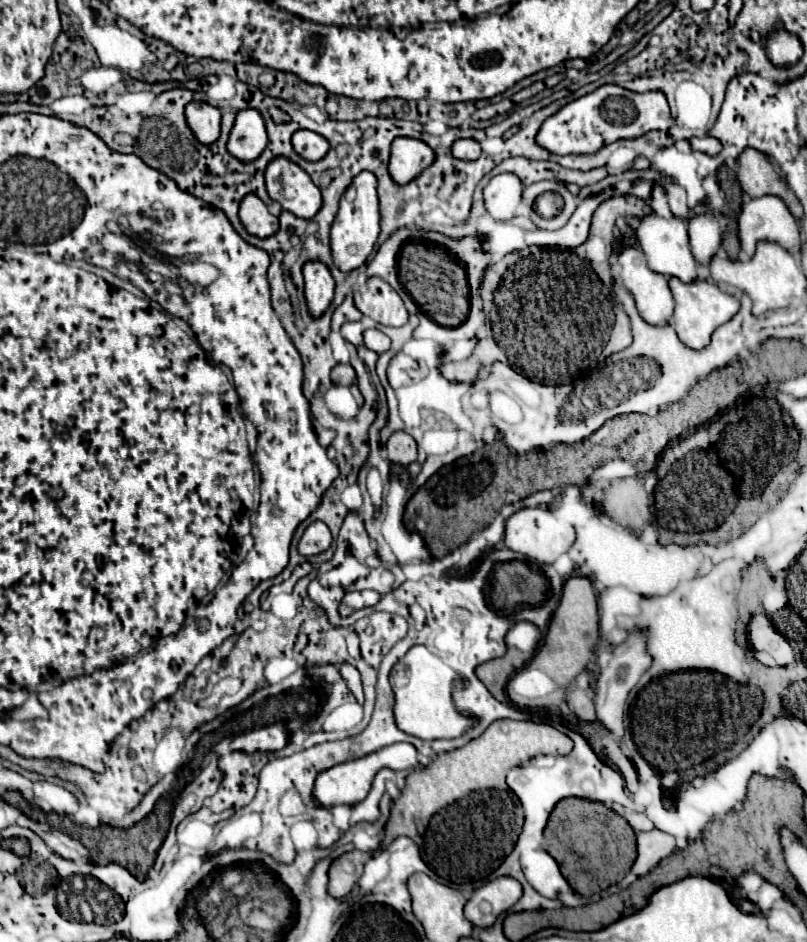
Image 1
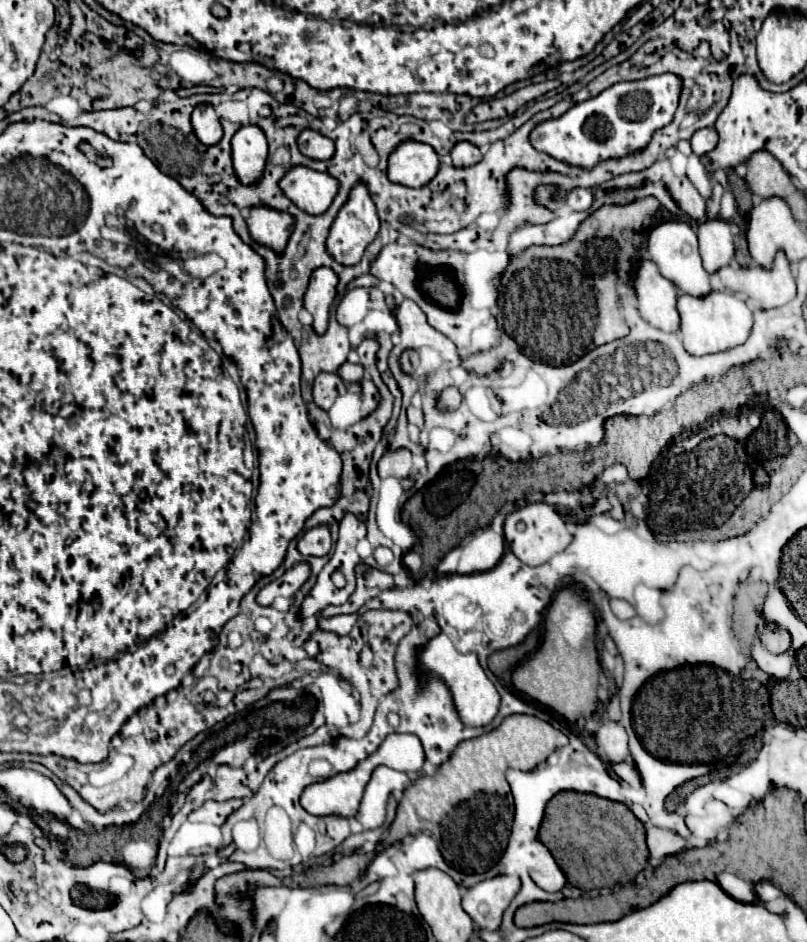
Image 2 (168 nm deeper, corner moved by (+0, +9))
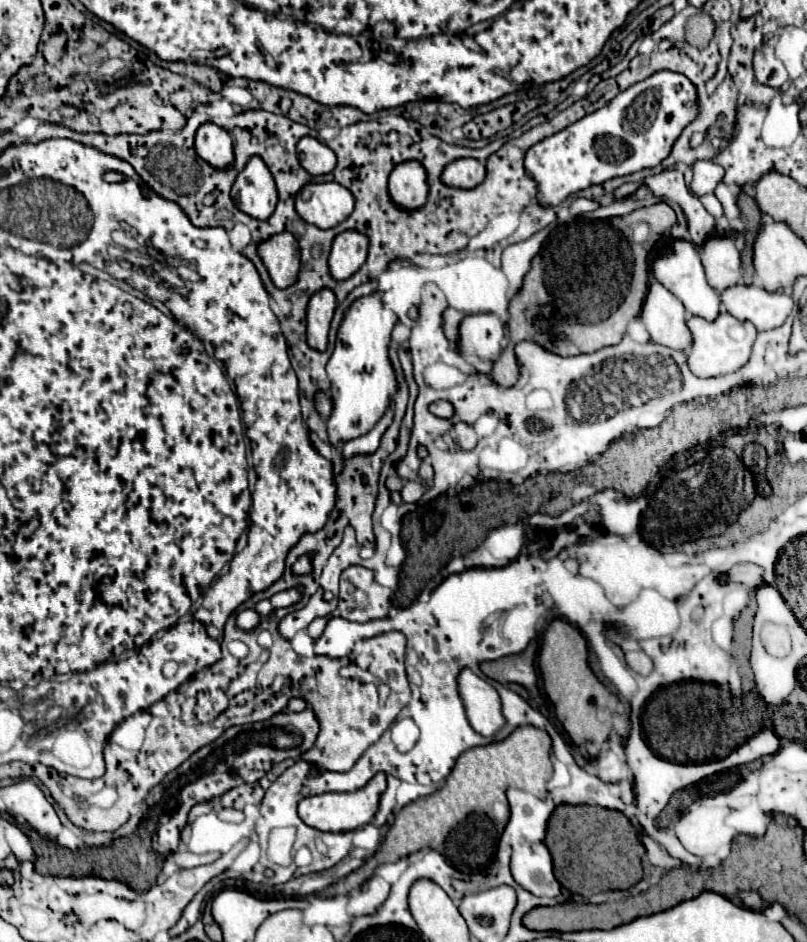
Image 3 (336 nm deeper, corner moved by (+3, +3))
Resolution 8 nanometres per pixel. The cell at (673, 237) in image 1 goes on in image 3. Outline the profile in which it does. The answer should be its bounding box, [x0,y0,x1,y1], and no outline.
[653,241,721,321]

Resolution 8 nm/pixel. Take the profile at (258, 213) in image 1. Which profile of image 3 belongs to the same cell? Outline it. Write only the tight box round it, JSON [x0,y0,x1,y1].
[259,233,299,289]

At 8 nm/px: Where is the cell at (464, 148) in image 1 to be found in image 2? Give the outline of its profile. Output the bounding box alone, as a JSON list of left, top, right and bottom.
[450,141,482,167]

